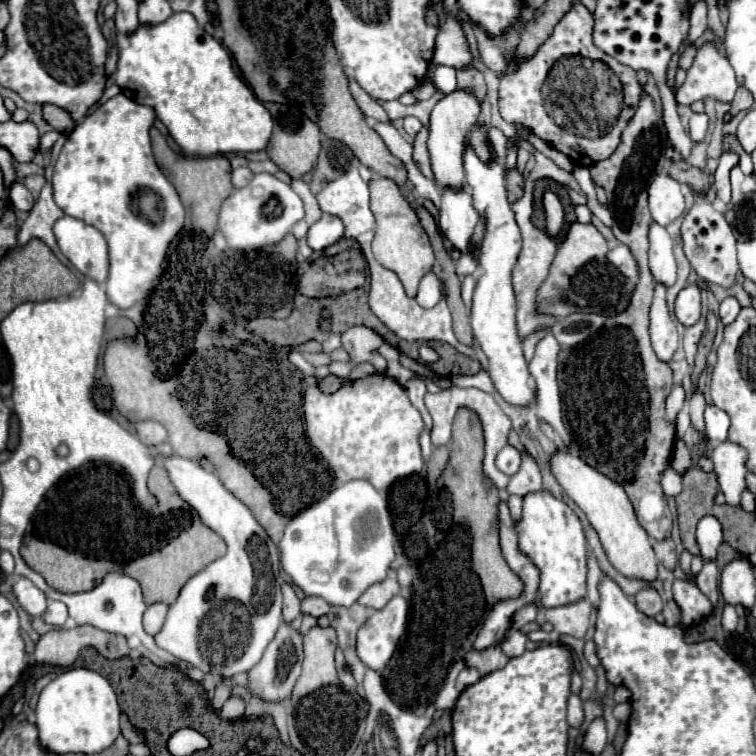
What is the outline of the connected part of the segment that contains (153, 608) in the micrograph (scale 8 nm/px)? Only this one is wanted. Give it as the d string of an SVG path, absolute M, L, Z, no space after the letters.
M152 603L146 613L144 613L144 631L148 635L156 635L164 623L164 617L166 617L166 611L168 611L168 605L164 603Z

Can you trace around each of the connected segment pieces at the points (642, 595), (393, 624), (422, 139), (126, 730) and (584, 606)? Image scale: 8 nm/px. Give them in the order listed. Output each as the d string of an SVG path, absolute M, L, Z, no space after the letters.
M642 589L638 595L636 595L636 607L648 615L648 617L654 617L662 611L664 603L660 599L660 595L654 591L654 589Z
M396 595L388 601L386 607L378 609L360 627L356 639L356 653L366 667L374 671L384 669L392 653L396 651L400 637L404 635L406 615L408 615L408 605L402 595Z
M422 127L414 139L414 161L418 165L418 169L432 179L432 171L430 171L430 157L428 157L428 149L426 149L426 137L428 137L428 129Z
M124 713L121 714L121 733L130 743L136 744L145 741L143 734L131 724L127 715Z
M582 599L574 605L546 609L546 621L552 623L554 633L572 635L572 637L582 639L586 635L586 623L588 623L590 609L592 605L586 599Z

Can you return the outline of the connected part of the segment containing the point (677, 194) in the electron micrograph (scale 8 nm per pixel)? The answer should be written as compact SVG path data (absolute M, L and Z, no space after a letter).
M658 175L648 189L652 219L658 225L670 225L684 213L684 187L670 175Z

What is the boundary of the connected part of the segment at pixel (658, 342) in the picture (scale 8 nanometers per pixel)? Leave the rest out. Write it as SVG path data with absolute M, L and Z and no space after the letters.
M656 283L654 287L654 301L650 307L650 339L658 359L668 363L678 347L678 335L676 335L676 325L670 319L670 313L666 307L664 283Z

